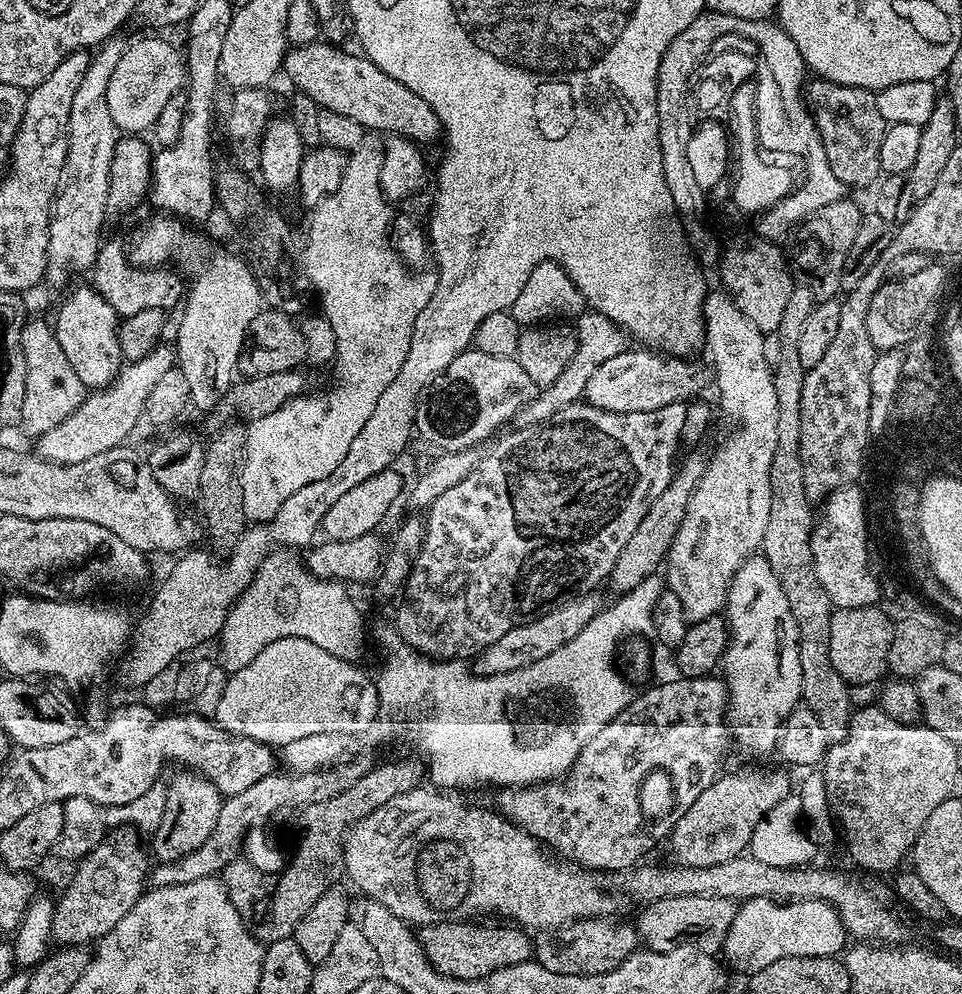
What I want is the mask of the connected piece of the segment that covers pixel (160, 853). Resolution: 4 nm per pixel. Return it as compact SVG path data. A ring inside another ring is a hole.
M180 770L173 778L172 784L167 785L165 796L165 813L158 828L151 833L150 852L157 861L171 862L198 850L206 842L206 838L214 834L225 797L221 796L214 782L191 770Z

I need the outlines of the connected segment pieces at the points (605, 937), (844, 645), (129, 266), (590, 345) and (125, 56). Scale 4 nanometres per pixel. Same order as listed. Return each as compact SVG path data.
M616 918L575 920L565 928L541 931L534 940L534 960L546 966L546 970L554 970L554 974L606 974L626 962L626 958L638 951L641 944L640 934L631 923L619 924Z
M877 605L860 609L837 608L830 618L830 662L848 684L873 684L885 679L895 623Z
M105 239L98 250L98 258L91 266L90 284L120 318L142 314L142 310L171 310L176 303L177 307L185 299L186 284L180 281L178 273L170 269L168 266L138 268L129 260L123 243Z
M585 310L575 318L574 325L576 325L576 328L574 327L576 349L573 357L562 370L562 374L558 375L551 385L537 391L531 402L516 415L514 421L516 428L533 428L536 424L554 418L554 414L558 414L558 410L566 410L566 406L577 403L583 397L586 382L590 380L594 370L598 370L598 366L602 366L602 362L607 362L609 358L614 358L626 350L626 344L624 344L626 333L617 324L610 322L610 318L606 318L601 312Z
M148 34L145 40L129 43L124 49L110 87L106 90L106 102L110 106L110 118L124 134L144 134L155 125L158 114L166 107L170 98L181 95L186 84L186 60L168 40L159 40L159 35Z

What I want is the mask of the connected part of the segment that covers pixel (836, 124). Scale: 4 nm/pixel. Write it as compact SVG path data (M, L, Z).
M812 78L806 84L806 103L816 123L822 146L826 146L826 162L830 162L830 170L834 170L838 182L842 182L849 189L864 188L872 183L875 185L882 176L878 157L880 157L882 138L889 126L878 111L876 92L867 88L851 88L829 80Z

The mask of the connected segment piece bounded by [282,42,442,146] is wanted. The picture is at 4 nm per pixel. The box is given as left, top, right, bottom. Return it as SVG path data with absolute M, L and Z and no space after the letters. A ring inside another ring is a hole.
M317 42L310 46L298 46L292 48L284 57L282 65L283 75L288 75L296 83L296 92L306 94L314 98L314 102L320 108L334 110L334 114L342 114L345 118L354 118L354 122L361 124L365 130L372 134L391 134L405 136L408 140L414 140L421 146L439 141L442 136L440 119L434 110L430 110L430 102L418 98L410 86L402 86L398 78L390 78L386 70L382 70L374 61L363 54L355 56L352 52L343 52L332 44Z

